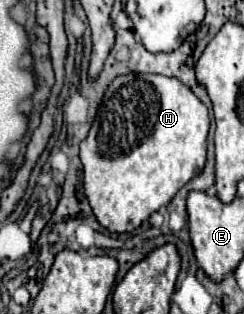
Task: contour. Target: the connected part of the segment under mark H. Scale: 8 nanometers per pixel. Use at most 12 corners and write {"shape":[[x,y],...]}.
{"shape":[[115,78],[81,142],[97,222],[133,232],[205,166],[207,106]]}

